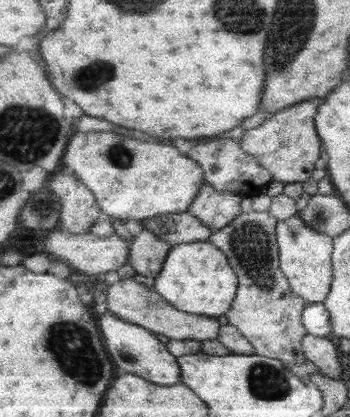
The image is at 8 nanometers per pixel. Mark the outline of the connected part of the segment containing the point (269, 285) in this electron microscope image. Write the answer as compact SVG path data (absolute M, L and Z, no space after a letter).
M250 210L237 216L227 227L215 230L209 241L215 244L227 256L228 262L239 276L239 290L236 300L230 308L228 323L236 326L240 333L254 346L254 351L260 356L276 357L287 365L304 364L307 356L303 351L303 341L308 334L304 327L303 314L308 305L291 287L288 277L283 273L279 259L279 240L277 239L277 224L279 220L269 211L256 212Z

